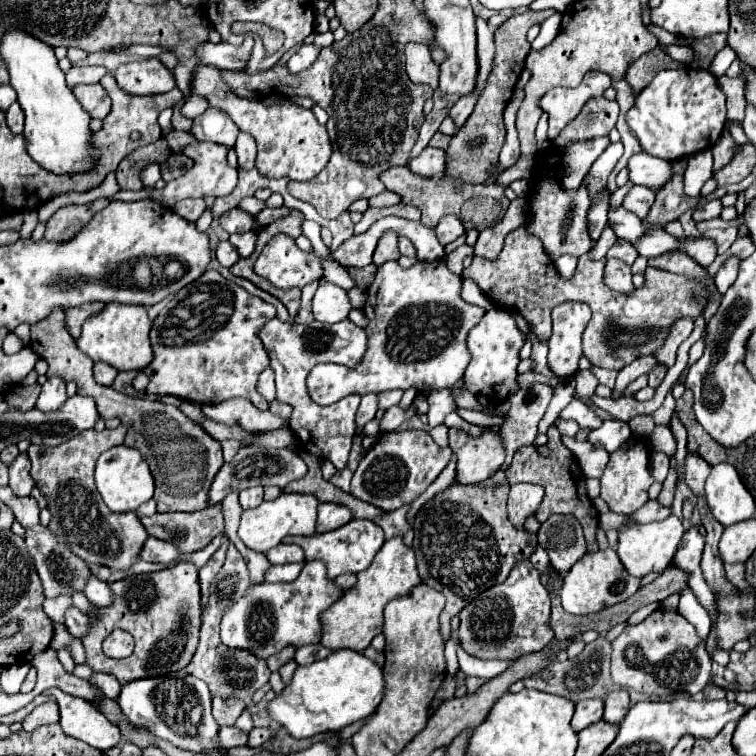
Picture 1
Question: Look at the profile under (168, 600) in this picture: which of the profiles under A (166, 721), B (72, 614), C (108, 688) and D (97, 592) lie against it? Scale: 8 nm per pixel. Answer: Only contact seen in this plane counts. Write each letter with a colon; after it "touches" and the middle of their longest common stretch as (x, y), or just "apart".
A: touches (153, 676)
B: touches (87, 628)
C: touches (110, 674)
D: touches (108, 603)

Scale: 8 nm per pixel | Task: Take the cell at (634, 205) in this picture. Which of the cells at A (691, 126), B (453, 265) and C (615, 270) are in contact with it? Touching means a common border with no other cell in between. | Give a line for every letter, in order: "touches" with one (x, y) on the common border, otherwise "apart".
A: apart
B: apart
C: apart

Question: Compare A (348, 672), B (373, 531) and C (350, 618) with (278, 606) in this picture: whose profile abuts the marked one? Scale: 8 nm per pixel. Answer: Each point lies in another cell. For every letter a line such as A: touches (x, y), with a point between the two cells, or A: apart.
A: apart
B: touches (323, 565)
C: touches (324, 611)

